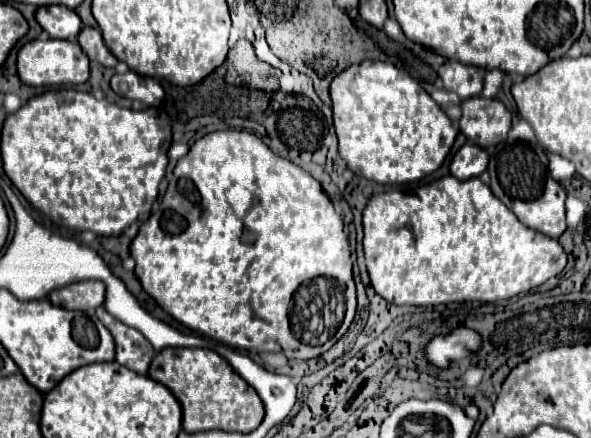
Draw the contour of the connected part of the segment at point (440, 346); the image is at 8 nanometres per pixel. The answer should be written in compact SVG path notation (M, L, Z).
M435 337L427 347L425 347L425 357L437 367L447 367L449 357L445 355L445 337Z

